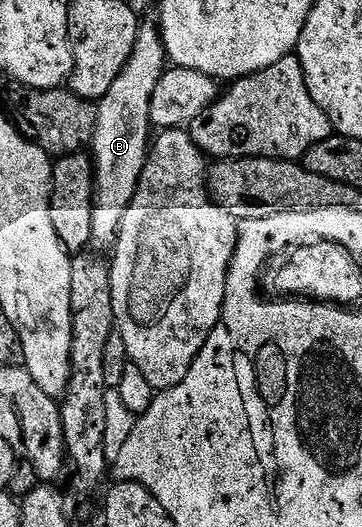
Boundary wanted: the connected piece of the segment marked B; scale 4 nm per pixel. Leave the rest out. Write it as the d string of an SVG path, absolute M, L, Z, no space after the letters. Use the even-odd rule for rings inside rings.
M142 25L137 31L135 52L131 52L131 60L119 72L119 80L111 84L107 96L96 103L97 127L91 143L91 157L95 163L95 205L93 208L93 240L94 251L112 251L117 242L117 234L123 224L123 216L137 194L137 186L141 183L141 173L145 160L151 149L151 100L155 96L155 86L165 75L167 55L165 41L161 38L160 29L156 25Z

